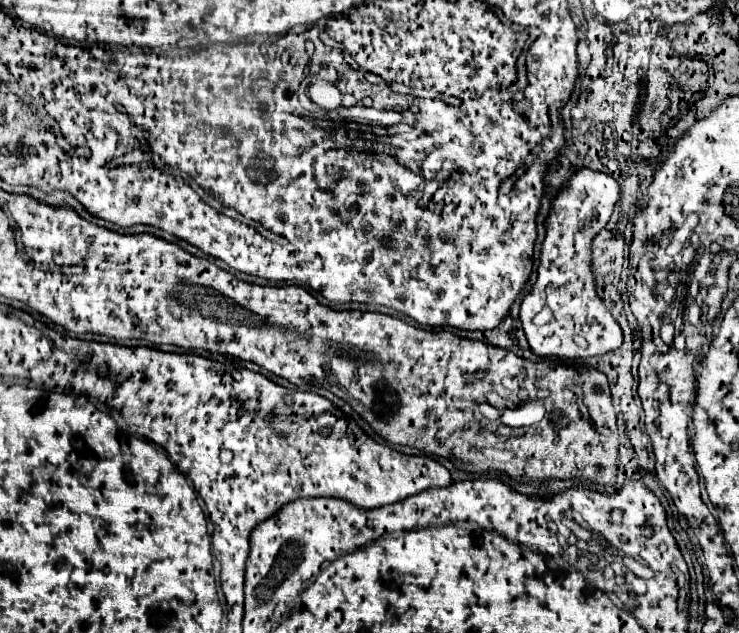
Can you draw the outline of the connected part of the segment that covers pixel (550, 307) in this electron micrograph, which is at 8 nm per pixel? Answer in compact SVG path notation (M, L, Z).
M580 168L572 174L570 180L560 188L558 196L552 200L552 212L546 218L546 238L540 252L538 278L524 296L520 304L520 322L528 340L530 350L536 356L560 356L560 358L586 358L586 356L602 356L608 354L622 344L622 330L618 322L612 318L604 302L596 294L594 274L592 273L592 240L606 226L612 216L614 204L620 198L618 182L602 172Z

